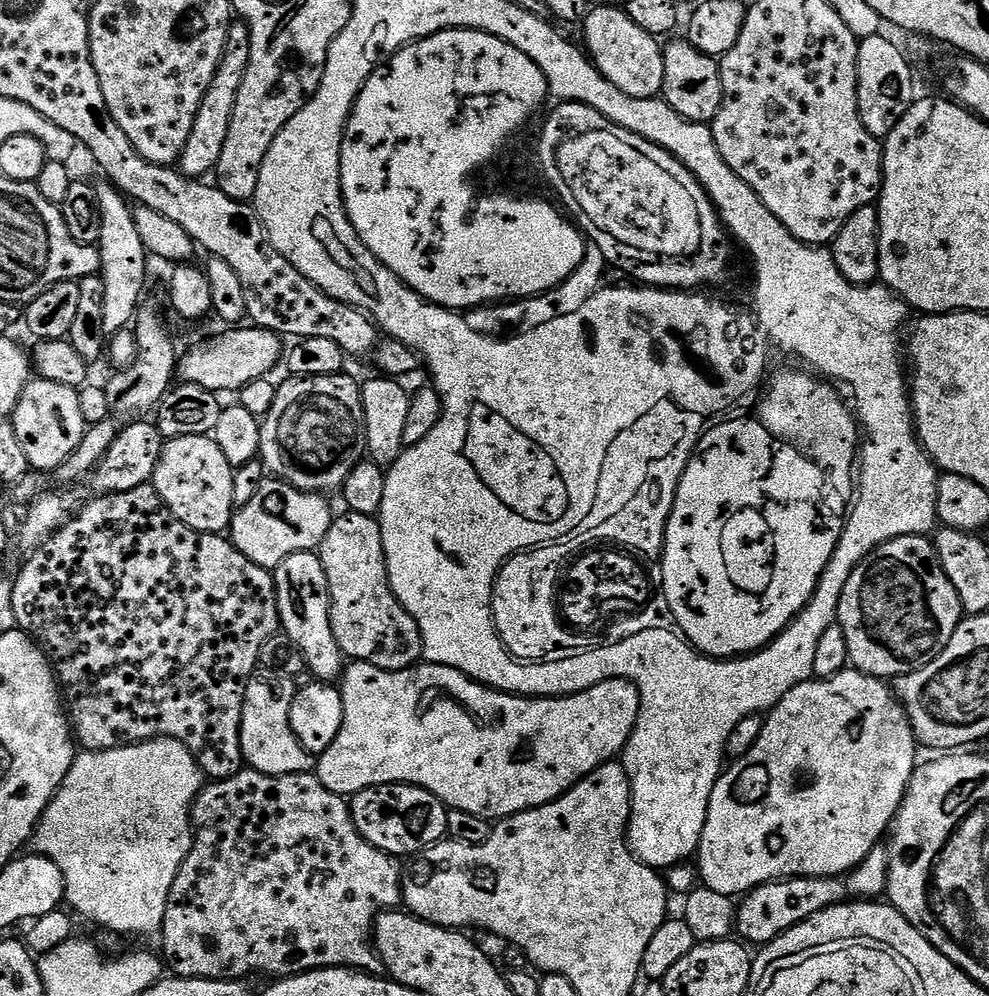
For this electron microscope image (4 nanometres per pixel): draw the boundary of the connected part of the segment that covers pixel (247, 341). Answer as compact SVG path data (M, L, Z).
M236 326L231 330L224 330L221 336L213 338L209 344L200 344L197 348L192 348L188 353L183 353L182 359L178 364L178 376L183 383L197 384L206 390L215 392L217 394L225 394L224 392L232 392L232 394L239 393L241 388L246 387L250 382L255 380L263 380L276 368L276 363L281 363L282 357L286 352L286 344L281 337L276 333L266 330L265 328L258 328L255 326Z

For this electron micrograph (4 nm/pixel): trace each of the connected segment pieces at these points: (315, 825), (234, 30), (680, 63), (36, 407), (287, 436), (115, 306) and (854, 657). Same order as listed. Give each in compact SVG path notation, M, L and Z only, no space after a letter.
M241 770L238 775L231 776L225 780L205 783L204 787L196 795L196 803L192 806L192 827L194 829L192 849L186 858L186 862L182 862L182 866L178 870L178 878L174 878L174 886L170 890L170 898L166 906L166 918L164 919L164 931L162 933L162 941L164 940L164 960L168 963L169 969L167 971L171 975L180 976L183 980L243 980L245 978L253 978L252 976L272 976L268 978L301 976L304 972L317 972L320 968L350 968L353 972L364 972L368 976L378 976L381 978L388 976L386 966L382 962L382 958L378 954L374 943L374 929L376 927L376 918L380 913L396 910L401 907L404 894L404 874L401 861L397 857L391 856L388 852L383 852L374 846L370 846L370 842L366 842L366 838L362 838L362 834L358 834L349 801L343 796L326 790L326 786L322 786L322 782L315 774L300 772L297 776L267 776L261 772Z
M234 22L228 28L228 37L220 64L214 74L214 82L206 90L202 102L198 106L198 114L194 118L194 126L190 126L190 138L186 138L186 146L178 161L178 171L184 176L204 178L215 173L216 163L222 158L222 146L226 146L226 134L230 134L230 118L234 114L234 102L238 102L238 90L242 86L242 78L246 74L246 66L250 62L250 30L243 22Z
M672 38L663 45L664 49L664 91L662 98L682 118L690 122L711 125L722 106L724 91L720 66L715 56L702 54L687 38Z
M39 378L24 387L10 419L14 430L18 430L18 439L22 441L22 450L26 450L29 465L40 474L55 473L56 468L74 454L86 431L82 410L78 407L77 389Z
M348 374L338 376L298 376L288 378L276 389L274 406L262 417L260 426L260 454L265 469L275 479L285 480L303 492L321 494L339 493L350 470L365 459L368 451L366 430L364 429L364 411L360 397L360 384L352 381Z
M111 182L97 183L98 206L102 218L100 231L100 270L98 275L104 283L104 305L102 306L102 330L105 337L118 334L118 330L129 327L135 321L140 299L144 296L144 279L148 276L149 253L144 251L142 238L138 238L138 226L134 226L132 208L123 192Z
M903 536L878 546L850 574L838 606L838 623L846 634L846 650L851 667L865 676L895 678L926 667L954 638L962 609L958 590L946 578L936 545L928 536Z

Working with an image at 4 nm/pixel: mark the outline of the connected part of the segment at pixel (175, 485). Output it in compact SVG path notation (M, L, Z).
M191 436L169 440L164 445L158 466L154 470L151 483L156 493L164 500L164 505L172 511L186 526L199 532L223 533L231 525L234 515L234 469L230 462L226 462L226 454L218 450L212 436Z

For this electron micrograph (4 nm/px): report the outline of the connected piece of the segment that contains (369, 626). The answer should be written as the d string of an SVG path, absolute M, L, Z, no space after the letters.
M344 510L341 513L341 516L339 513L333 519L330 530L326 530L326 538L320 543L318 549L322 570L326 570L328 601L332 603L330 622L334 630L334 638L349 661L373 664L387 672L401 672L404 668L411 668L421 663L424 643L416 619L396 601L396 595L388 581L380 521L376 516L357 512Z

